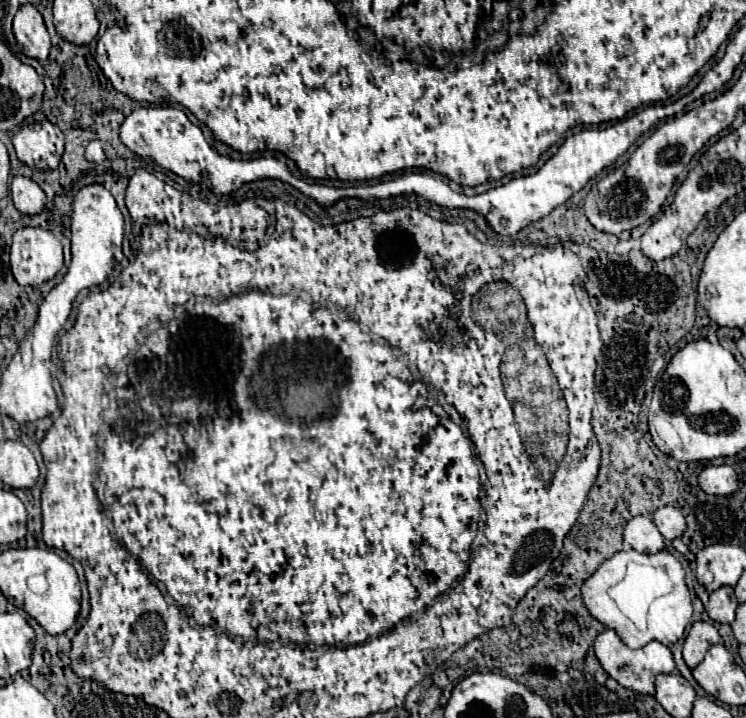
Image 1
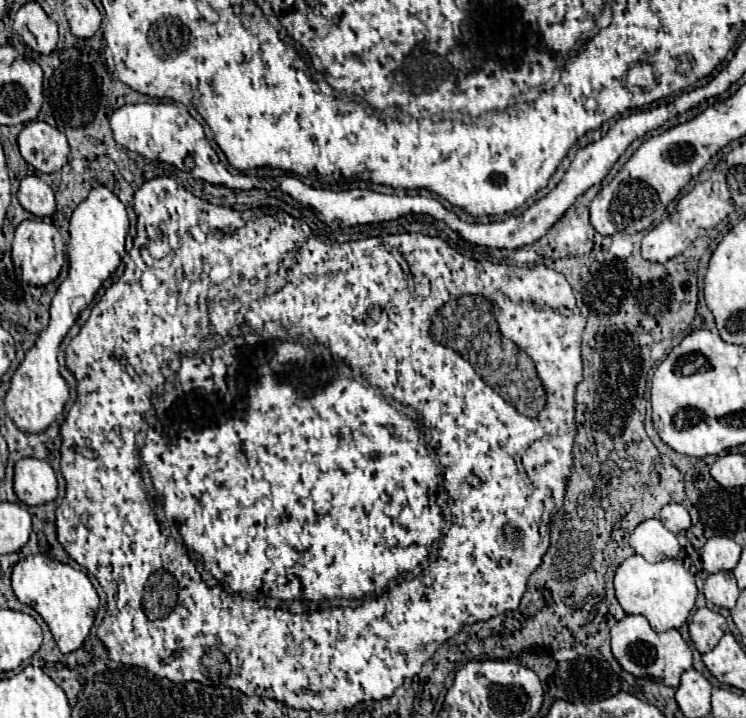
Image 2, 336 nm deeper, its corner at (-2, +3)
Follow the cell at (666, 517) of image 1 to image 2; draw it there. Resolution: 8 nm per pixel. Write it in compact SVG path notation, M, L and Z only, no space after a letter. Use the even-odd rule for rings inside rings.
M669 503L661 509L661 523L673 531L673 533L681 533L681 531L687 531L691 527L691 519L689 519L689 511L679 505L679 503Z

